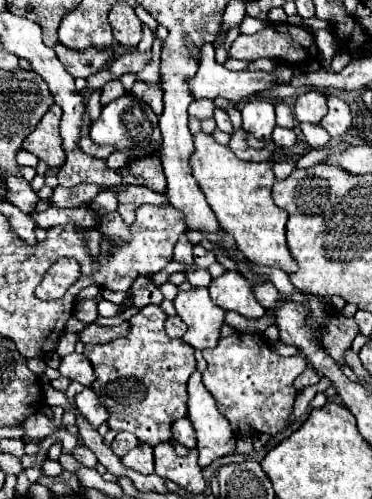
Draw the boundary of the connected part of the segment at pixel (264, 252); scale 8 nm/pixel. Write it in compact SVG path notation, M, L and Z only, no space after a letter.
M204 130L194 134L194 146L196 150L190 156L192 176L198 182L200 190L204 192L222 230L236 240L238 250L242 250L250 262L282 268L286 274L294 272L296 262L288 254L284 236L288 214L280 210L272 200L272 186L276 180L272 164L238 160L238 156L230 150L230 146L218 144L216 138L212 134L206 134Z

